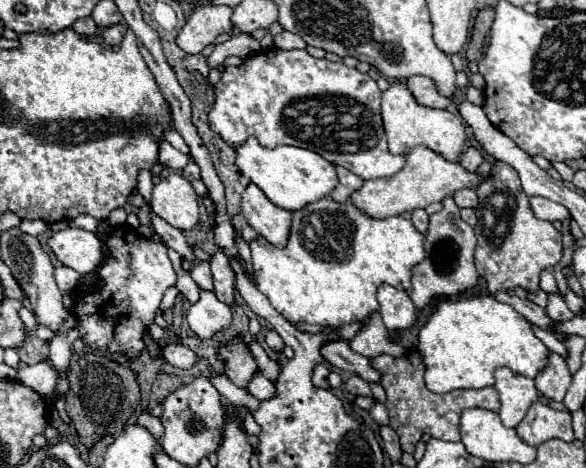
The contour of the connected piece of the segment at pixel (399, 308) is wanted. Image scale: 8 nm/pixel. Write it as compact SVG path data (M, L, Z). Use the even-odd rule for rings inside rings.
M381 285L379 293L377 293L377 301L381 305L379 313L389 331L407 329L415 323L417 309L415 309L413 301L409 299L407 291L395 289L391 285Z

